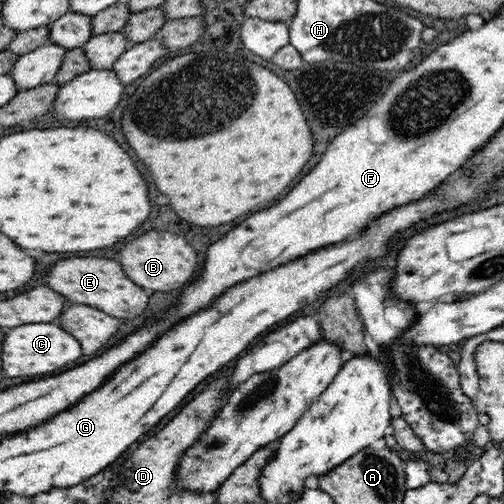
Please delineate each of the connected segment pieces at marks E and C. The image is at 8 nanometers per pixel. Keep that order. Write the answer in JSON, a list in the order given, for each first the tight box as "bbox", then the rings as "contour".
[{"bbox":[46,258,148,318],"contour":[[[106,258],[60,260],[48,270],[46,284],[74,304],[94,306],[106,314],[114,314],[116,318],[134,318],[136,314],[142,314],[148,304],[146,292],[126,278],[118,262]]]},{"bbox":[2,322,82,378],"contour":[[[38,322],[38,324],[16,326],[4,338],[2,368],[4,368],[4,374],[10,378],[50,374],[60,368],[68,368],[68,364],[74,364],[78,358],[82,358],[82,348],[76,342],[76,338],[54,324]]]}]

